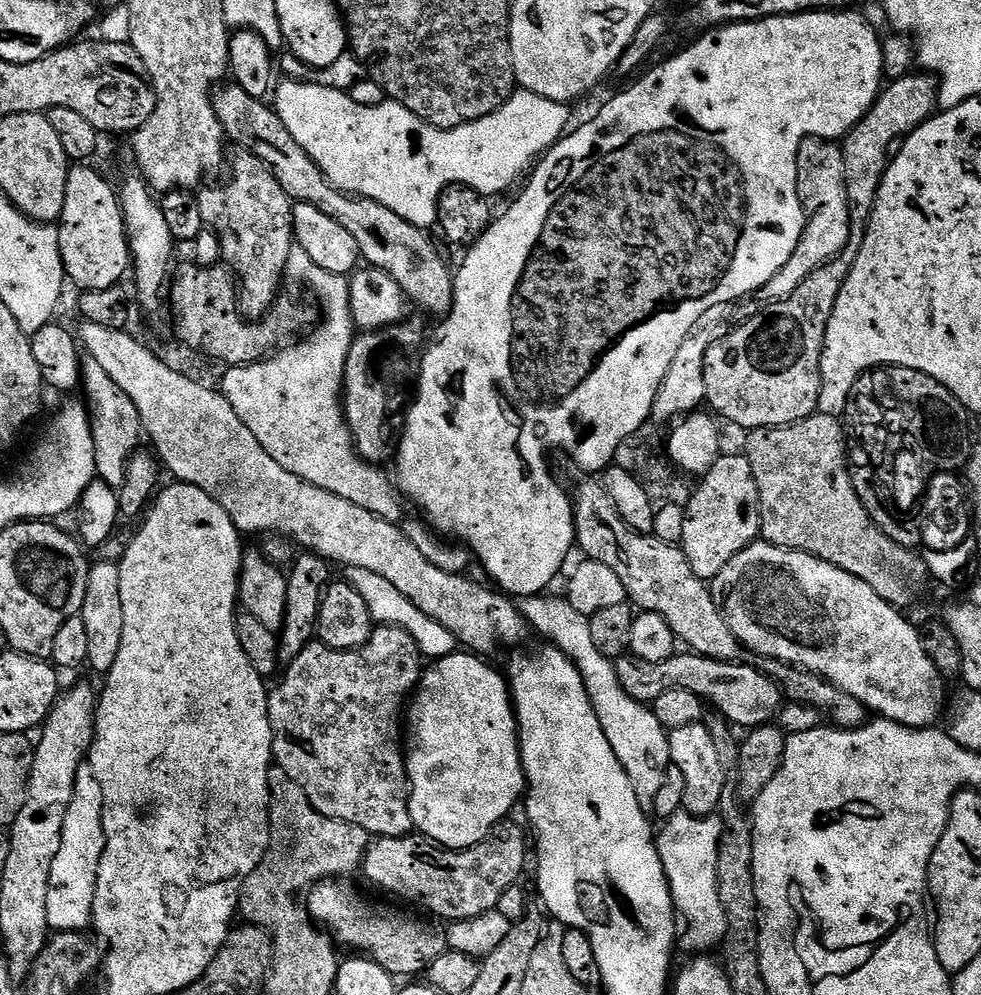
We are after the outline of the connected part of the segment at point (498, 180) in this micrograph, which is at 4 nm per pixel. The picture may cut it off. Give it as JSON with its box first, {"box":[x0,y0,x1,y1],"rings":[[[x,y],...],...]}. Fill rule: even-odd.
{"box":[274,78,570,230],"rings":[[[284,78],[281,81],[274,88],[274,107],[278,118],[282,118],[286,130],[294,134],[294,142],[298,142],[298,146],[310,154],[325,178],[338,191],[347,192],[350,196],[370,198],[386,206],[386,210],[394,210],[398,218],[406,218],[406,222],[425,230],[437,227],[436,207],[440,195],[450,185],[466,184],[483,196],[495,198],[520,175],[523,177],[537,163],[538,158],[553,148],[570,128],[569,105],[523,90],[513,92],[502,107],[486,114],[486,118],[478,118],[457,128],[435,128],[406,110],[406,106],[387,99],[382,88],[369,79],[360,81],[348,92],[328,89],[304,78]]]}

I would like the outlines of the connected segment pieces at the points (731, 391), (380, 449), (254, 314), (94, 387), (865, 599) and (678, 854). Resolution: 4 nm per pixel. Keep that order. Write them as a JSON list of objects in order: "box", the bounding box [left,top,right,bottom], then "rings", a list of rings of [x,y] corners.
[{"box":[704,74,938,430],"rings":[[[909,74],[891,81],[876,97],[874,106],[864,115],[862,122],[858,122],[858,126],[854,126],[842,141],[846,162],[846,194],[850,206],[850,238],[846,247],[833,260],[814,270],[814,274],[810,274],[810,278],[806,278],[806,282],[802,282],[802,286],[798,286],[798,290],[794,290],[790,298],[764,306],[768,308],[762,309],[757,316],[750,317],[745,324],[738,325],[733,332],[725,331],[720,340],[714,342],[710,350],[706,350],[704,399],[707,407],[712,407],[711,411],[721,421],[729,420],[730,423],[744,428],[743,430],[751,430],[797,424],[817,415],[820,407],[820,359],[824,349],[826,326],[830,322],[834,302],[838,302],[838,294],[854,266],[854,258],[858,258],[862,238],[868,229],[868,219],[878,198],[878,186],[882,186],[884,172],[888,169],[890,153],[897,142],[903,141],[920,124],[925,124],[938,108],[936,77],[931,74],[916,75]]]},{"box":[342,322,409,465],"rings":[[[401,322],[395,327],[389,326],[379,330],[364,330],[353,339],[350,346],[350,354],[346,358],[346,370],[344,371],[344,386],[342,389],[342,407],[350,417],[350,432],[355,437],[356,451],[361,459],[369,464],[383,465],[383,460],[391,461],[394,456],[394,448],[388,439],[392,432],[384,428],[392,424],[394,417],[388,413],[388,400],[384,396],[376,376],[372,376],[372,359],[374,354],[381,351],[388,352],[389,342],[398,342],[409,335],[407,323]]]},{"box":[196,150,294,320],"rings":[[[236,150],[236,153],[231,153],[230,168],[232,164],[232,177],[229,178],[225,184],[220,184],[217,188],[207,188],[207,186],[199,189],[196,201],[202,210],[202,222],[205,229],[215,232],[218,242],[220,243],[220,260],[234,273],[238,281],[238,299],[240,301],[240,313],[244,315],[245,320],[258,320],[261,316],[272,309],[272,305],[276,303],[278,293],[281,291],[280,283],[286,280],[286,273],[288,271],[288,259],[290,258],[290,250],[294,243],[292,235],[292,206],[293,201],[286,194],[286,190],[282,190],[282,186],[278,186],[278,178],[274,178],[274,174],[266,166],[266,162],[262,162],[262,158],[258,158],[252,152],[245,152],[243,150]]]},{"box":[82,355,142,490],"rings":[[[85,355],[82,360],[82,392],[88,395],[86,407],[90,413],[92,422],[92,437],[94,438],[94,462],[96,463],[96,475],[104,484],[119,490],[124,486],[128,460],[141,447],[142,429],[138,406],[126,398],[122,386],[94,362],[94,358]]]},{"box":[710,542,946,728],"rings":[[[757,542],[750,545],[746,550],[734,554],[734,558],[730,558],[730,562],[726,562],[726,566],[722,566],[722,570],[716,579],[711,581],[710,587],[713,596],[722,598],[724,620],[747,651],[749,648],[750,651],[764,656],[763,658],[779,660],[782,664],[795,666],[797,669],[812,673],[813,676],[819,676],[840,689],[845,696],[858,698],[864,704],[865,709],[872,711],[873,708],[876,711],[873,713],[877,717],[893,720],[907,728],[930,728],[941,719],[946,708],[946,692],[944,696],[946,681],[943,674],[938,670],[938,666],[934,666],[934,662],[930,662],[930,654],[926,654],[926,650],[922,646],[921,629],[915,628],[904,617],[907,615],[901,609],[894,607],[890,602],[886,602],[886,598],[882,598],[873,588],[866,586],[866,582],[854,578],[854,574],[846,574],[846,570],[838,570],[838,566],[830,566],[830,562],[822,562],[822,558],[814,558],[805,552],[795,552],[789,548],[779,548],[773,544]]]},{"box":[655,811,728,954],"rings":[[[686,811],[675,812],[663,821],[655,833],[656,849],[662,858],[664,873],[672,891],[672,901],[682,931],[678,944],[688,954],[708,954],[721,943],[728,932],[722,898],[718,898],[718,842],[724,824],[719,815],[695,816]]]}]

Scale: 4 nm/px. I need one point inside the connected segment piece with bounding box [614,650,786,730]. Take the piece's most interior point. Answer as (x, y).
(747, 698)

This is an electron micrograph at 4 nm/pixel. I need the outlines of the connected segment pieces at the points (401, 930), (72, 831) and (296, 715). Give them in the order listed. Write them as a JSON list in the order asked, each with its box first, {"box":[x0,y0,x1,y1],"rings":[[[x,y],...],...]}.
[{"box":[306,878,449,978],"rings":[[[333,878],[331,880],[317,880],[316,883],[311,885],[311,887],[309,887],[306,892],[306,897],[308,896],[308,912],[310,915],[313,916],[314,919],[317,920],[313,921],[315,921],[315,923],[319,925],[321,929],[327,930],[330,933],[330,936],[331,936],[330,931],[332,931],[333,937],[331,936],[331,939],[335,941],[337,945],[342,946],[342,944],[345,944],[346,947],[353,948],[353,950],[356,951],[353,953],[363,954],[365,957],[367,957],[367,959],[373,960],[374,962],[378,962],[378,966],[382,966],[382,970],[386,970],[388,973],[391,974],[391,976],[393,976],[393,978],[401,978],[400,976],[412,976],[408,978],[419,977],[416,976],[419,974],[419,972],[420,975],[427,973],[429,966],[431,966],[432,963],[434,962],[434,958],[442,958],[442,954],[444,952],[449,951],[448,937],[447,935],[445,935],[443,931],[441,931],[441,929],[439,932],[439,930],[436,929],[434,925],[427,924],[427,922],[424,920],[415,920],[414,917],[407,916],[406,913],[399,912],[399,910],[396,908],[384,908],[381,910],[381,912],[379,912],[379,910],[376,909],[375,906],[372,905],[371,902],[368,901],[367,898],[364,897],[363,894],[360,893],[359,890],[355,888],[354,885],[347,884],[348,882],[349,881],[344,878]]]},{"box":[46,764,104,932],"rings":[[[91,764],[80,765],[74,794],[70,802],[70,810],[66,810],[66,822],[62,826],[62,846],[50,866],[50,878],[46,890],[46,918],[49,929],[57,932],[84,932],[92,924],[92,907],[94,906],[94,890],[98,882],[98,866],[104,853],[104,803],[102,802],[102,786],[98,786],[98,778]]]},{"box":[268,624,422,838],"rings":[[[385,624],[373,627],[372,637],[354,650],[334,650],[313,642],[283,672],[268,693],[275,767],[290,774],[302,786],[314,810],[326,818],[362,826],[372,838],[409,835],[413,827],[408,805],[408,766],[402,747],[402,717],[422,675],[420,647],[414,637],[406,634],[406,630]]]}]

